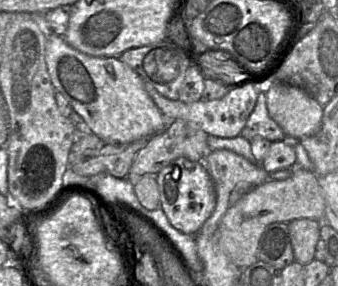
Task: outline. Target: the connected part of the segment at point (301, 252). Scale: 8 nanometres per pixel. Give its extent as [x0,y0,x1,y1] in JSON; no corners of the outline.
[288,218,322,266]

